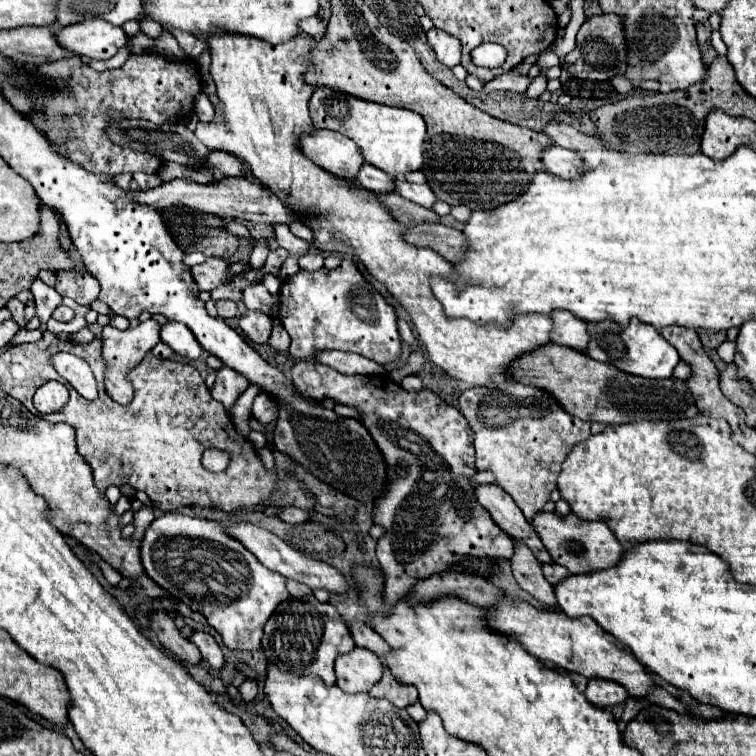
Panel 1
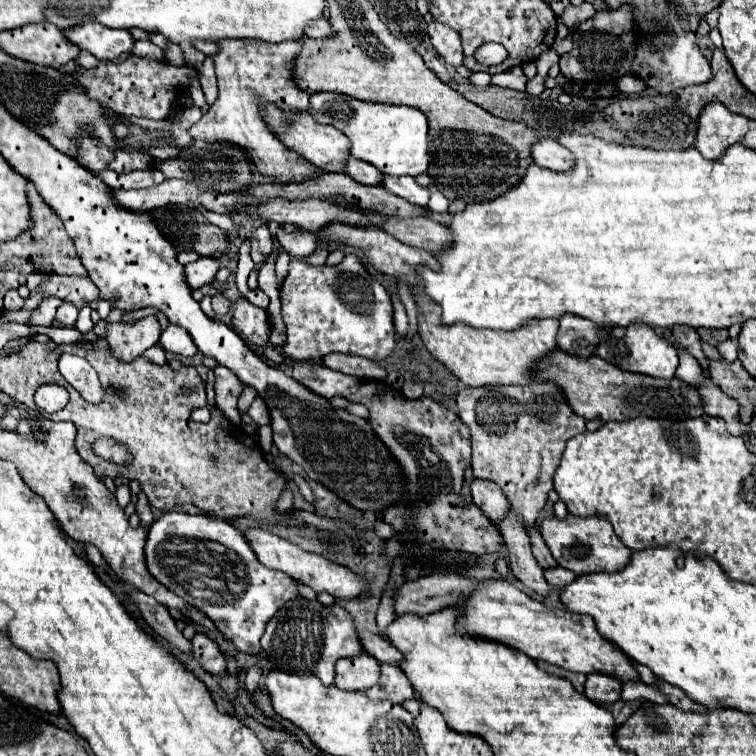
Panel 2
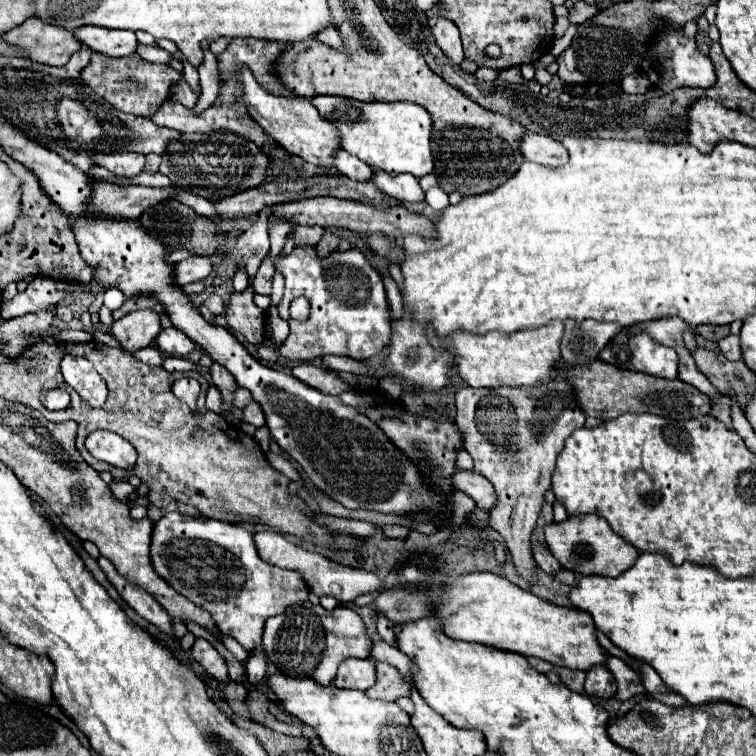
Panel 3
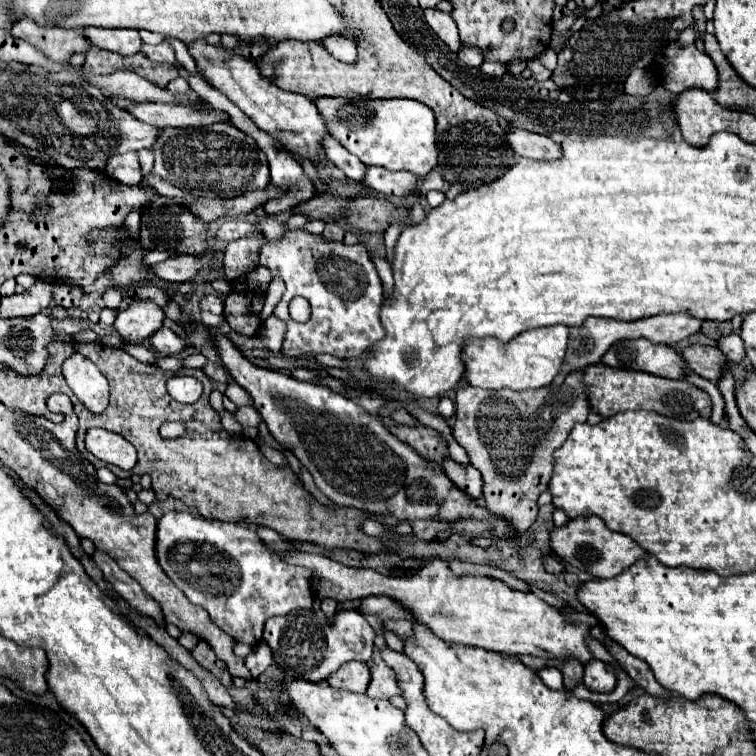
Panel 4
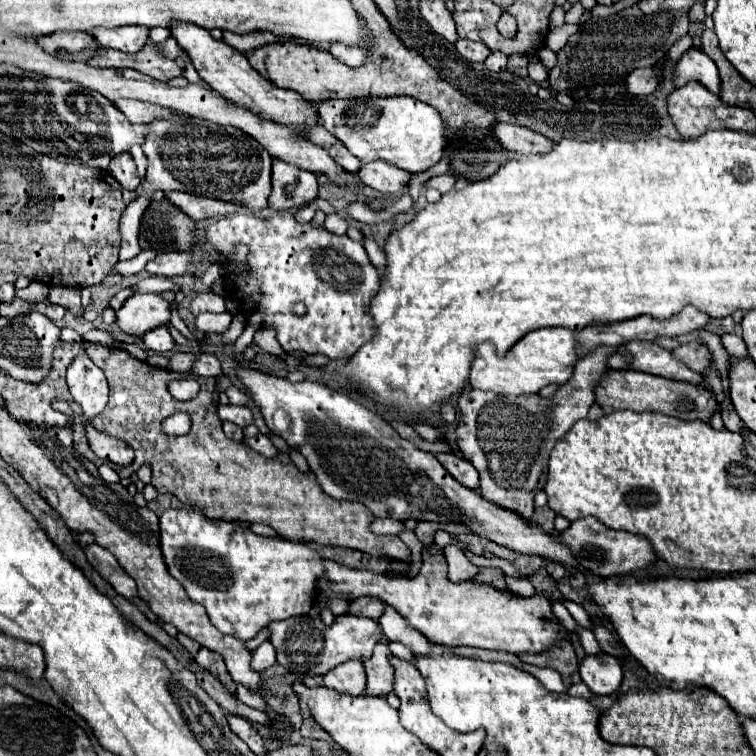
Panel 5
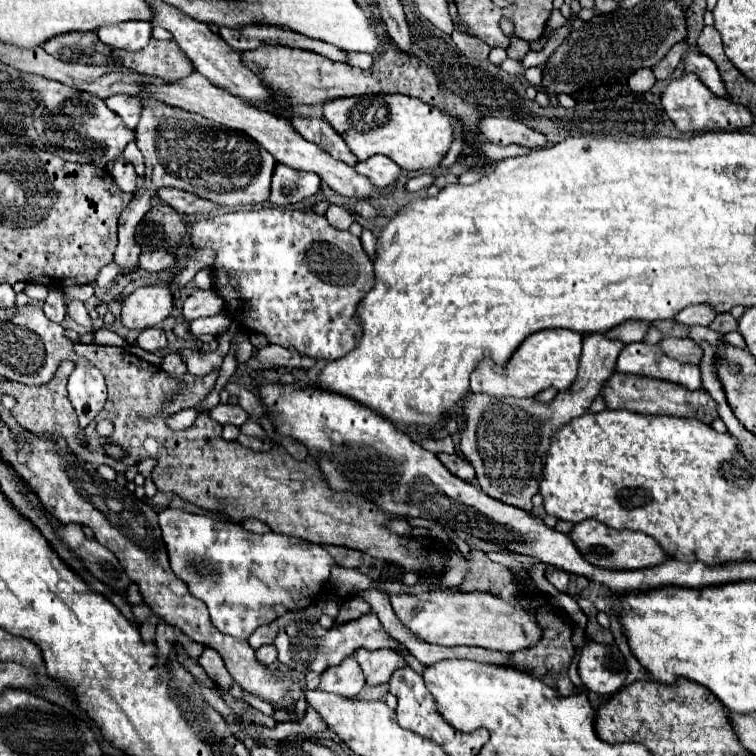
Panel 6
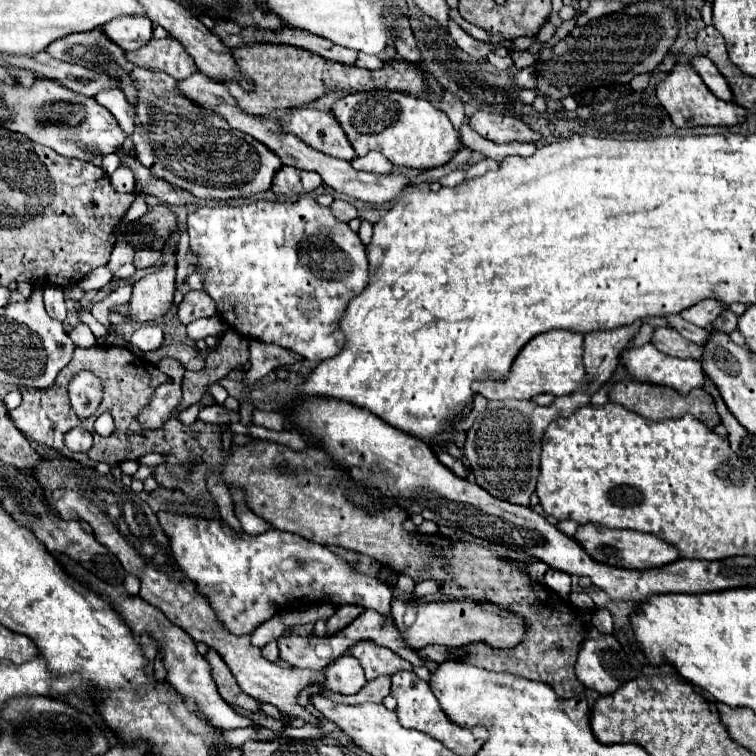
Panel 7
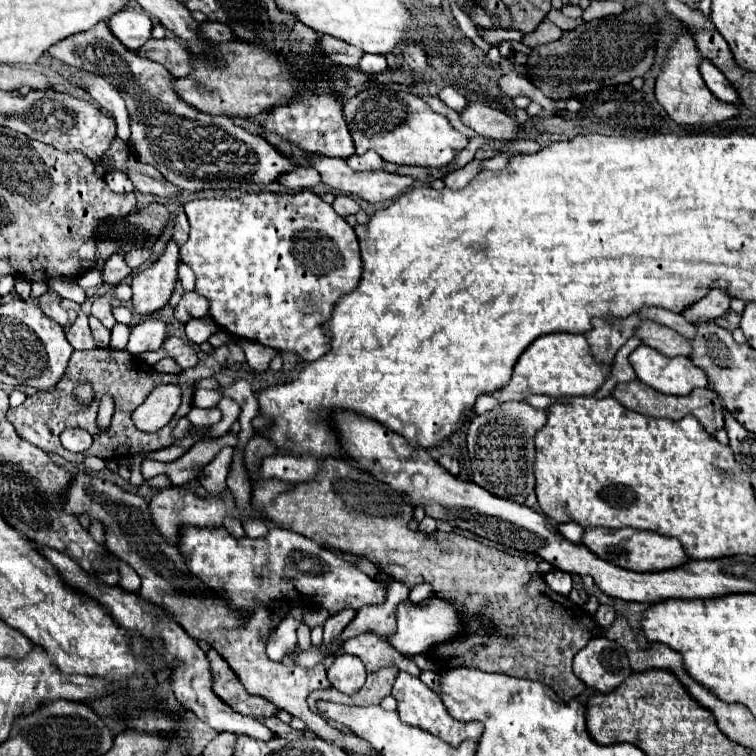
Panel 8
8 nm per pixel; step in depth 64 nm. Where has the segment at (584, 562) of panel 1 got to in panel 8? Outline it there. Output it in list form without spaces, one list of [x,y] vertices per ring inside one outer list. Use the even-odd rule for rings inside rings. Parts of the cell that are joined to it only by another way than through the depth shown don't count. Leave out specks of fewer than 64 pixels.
[[[586,528],[582,544],[588,546],[596,556],[600,556],[606,562],[612,562],[620,568],[634,570],[634,572],[662,572],[672,570],[678,566],[684,566],[690,556],[684,552],[682,544],[676,538],[666,538],[650,530],[612,530],[612,528]]]

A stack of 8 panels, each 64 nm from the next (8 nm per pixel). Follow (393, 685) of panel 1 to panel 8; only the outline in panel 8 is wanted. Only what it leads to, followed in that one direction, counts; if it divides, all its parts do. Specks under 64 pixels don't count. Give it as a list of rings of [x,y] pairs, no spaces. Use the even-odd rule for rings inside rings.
[[[364,632],[360,636],[354,636],[352,640],[344,642],[342,650],[346,654],[358,656],[364,662],[368,672],[374,672],[388,662],[400,666],[400,670],[404,670],[412,676],[420,676],[420,672],[422,672],[410,658],[396,652],[386,640],[380,640],[380,636],[376,636],[374,632]]]

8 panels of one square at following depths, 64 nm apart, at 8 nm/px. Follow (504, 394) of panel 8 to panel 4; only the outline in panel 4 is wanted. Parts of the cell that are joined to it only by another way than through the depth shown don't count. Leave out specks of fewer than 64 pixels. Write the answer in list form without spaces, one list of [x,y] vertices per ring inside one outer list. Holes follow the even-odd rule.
[[[548,326],[536,328],[518,334],[510,344],[498,344],[496,338],[472,338],[464,344],[464,364],[466,364],[466,380],[472,386],[500,390],[510,388],[516,392],[536,390],[548,386],[564,366],[568,342],[566,326]]]

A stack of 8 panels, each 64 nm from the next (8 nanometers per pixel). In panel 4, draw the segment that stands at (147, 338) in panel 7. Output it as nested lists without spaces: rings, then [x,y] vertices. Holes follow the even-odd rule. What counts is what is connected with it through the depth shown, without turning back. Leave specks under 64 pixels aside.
[[[160,328],[160,330],[156,330],[156,332],[150,336],[150,346],[152,346],[156,352],[168,356],[168,354],[180,352],[180,350],[184,348],[184,342],[182,342],[170,328]]]

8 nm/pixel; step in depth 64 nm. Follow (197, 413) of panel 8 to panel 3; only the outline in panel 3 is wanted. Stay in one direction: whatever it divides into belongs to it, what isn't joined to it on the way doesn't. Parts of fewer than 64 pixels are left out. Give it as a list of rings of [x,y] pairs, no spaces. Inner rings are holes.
[[[250,402],[250,404],[242,410],[242,420],[248,422],[248,424],[252,424],[252,426],[256,426],[256,428],[260,428],[260,426],[266,424],[264,414],[262,414],[262,408],[260,408],[256,402]]]

